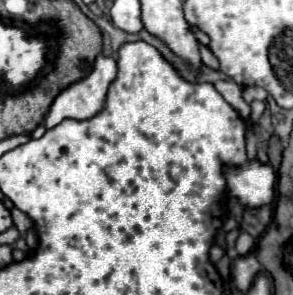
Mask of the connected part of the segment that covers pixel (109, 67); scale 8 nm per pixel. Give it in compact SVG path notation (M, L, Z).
M105 55L95 59L95 67L89 77L73 83L57 95L47 117L45 127L51 129L65 119L85 121L97 115L105 107L105 95L113 79L117 77L117 61Z

